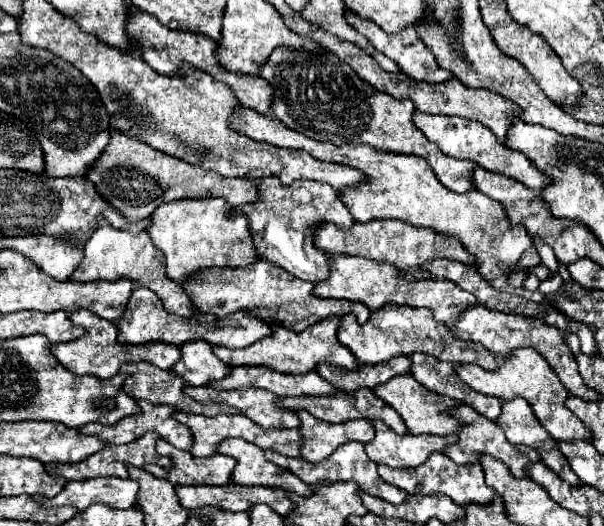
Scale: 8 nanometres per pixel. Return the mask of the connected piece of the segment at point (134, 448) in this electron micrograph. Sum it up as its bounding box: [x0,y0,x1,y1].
[108,433,170,469]

